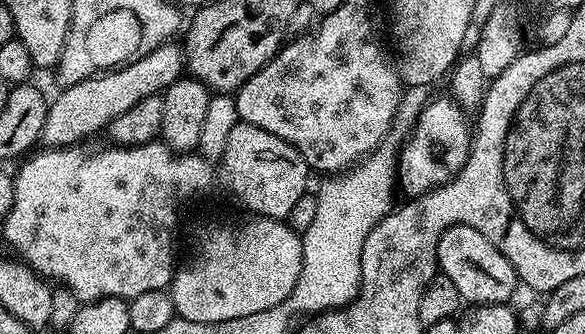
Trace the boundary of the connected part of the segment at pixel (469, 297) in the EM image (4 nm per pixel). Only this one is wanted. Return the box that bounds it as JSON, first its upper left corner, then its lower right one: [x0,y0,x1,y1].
[437,226,518,305]

